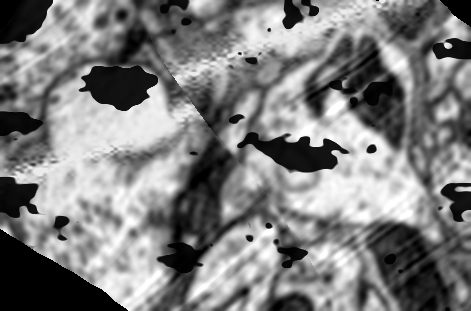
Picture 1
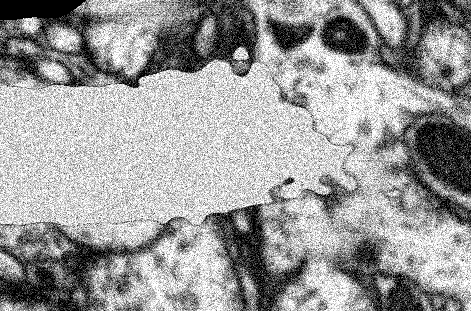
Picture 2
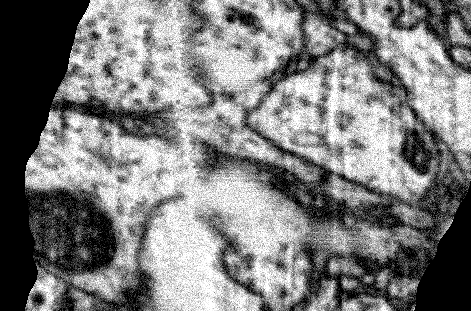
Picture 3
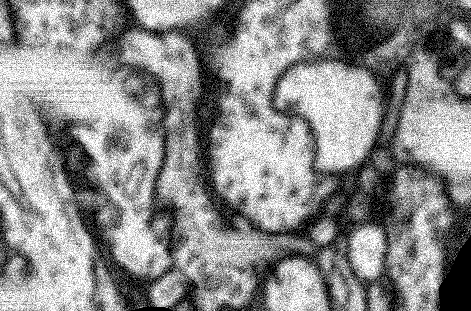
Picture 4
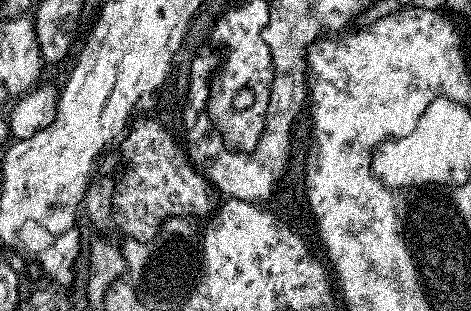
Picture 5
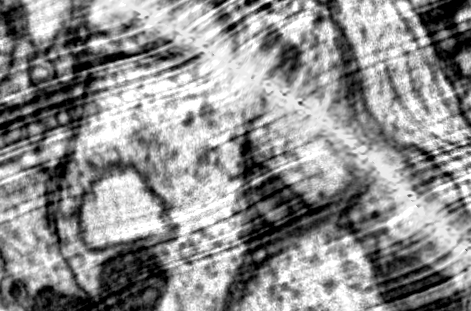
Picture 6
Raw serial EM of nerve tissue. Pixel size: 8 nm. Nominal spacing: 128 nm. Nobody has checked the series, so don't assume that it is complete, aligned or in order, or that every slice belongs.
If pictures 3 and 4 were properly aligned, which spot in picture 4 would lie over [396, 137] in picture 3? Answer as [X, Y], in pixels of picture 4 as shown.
[125, 240]

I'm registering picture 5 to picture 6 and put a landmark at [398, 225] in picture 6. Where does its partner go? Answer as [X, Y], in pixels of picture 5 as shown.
[178, 199]

